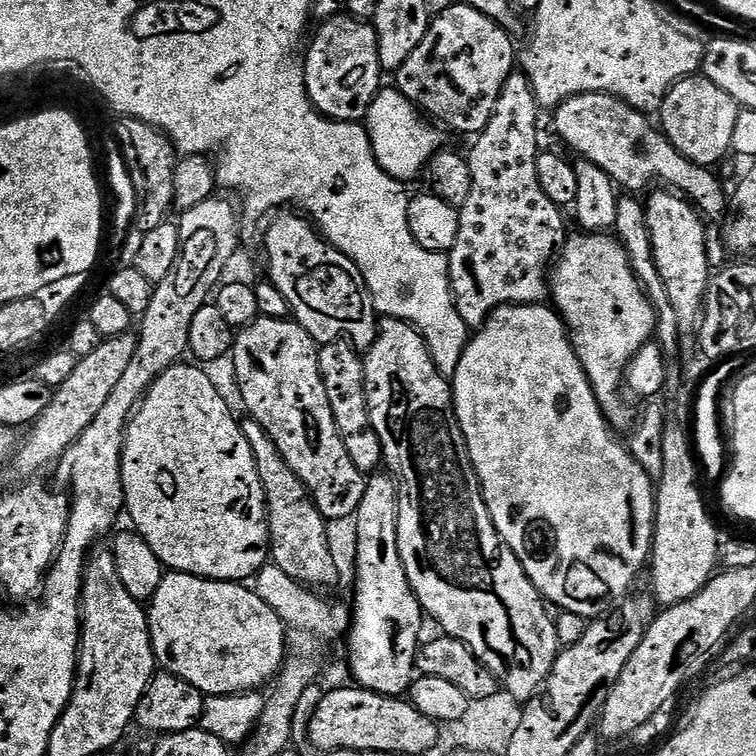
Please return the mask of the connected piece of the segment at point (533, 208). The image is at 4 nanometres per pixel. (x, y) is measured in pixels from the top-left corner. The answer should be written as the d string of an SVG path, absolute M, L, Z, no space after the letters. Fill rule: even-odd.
M514 70L506 78L506 82L502 86L502 94L498 94L498 106L494 106L494 114L490 118L490 122L475 137L476 140L472 144L472 149L466 152L466 159L470 166L470 178L472 179L472 189L470 190L470 198L466 198L466 202L460 207L460 233L458 234L458 242L454 242L451 252L447 253L448 257L448 277L452 283L452 295L456 298L456 309L462 318L462 322L466 322L466 326L470 330L481 328L488 320L488 316L494 310L498 310L507 304L543 304L550 296L550 269L553 267L554 261L561 255L562 249L566 243L566 235L564 236L564 216L561 205L550 202L550 198L546 198L546 190L542 190L542 186L538 182L538 166L536 165L536 157L542 151L540 140L536 137L536 123L540 120L542 109L538 101L534 98L534 90L530 86L530 82L524 77L523 71Z

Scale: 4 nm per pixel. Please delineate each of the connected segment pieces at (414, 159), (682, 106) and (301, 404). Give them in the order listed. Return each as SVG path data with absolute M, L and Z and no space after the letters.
M395 86L381 87L368 111L366 127L376 161L382 170L401 182L414 179L423 168L425 171L441 147L440 136L431 126L420 109L411 104Z
M702 74L688 76L673 86L658 113L658 124L668 140L690 162L716 166L724 155L732 152L734 122L742 111L739 104L726 90L714 86Z
M260 316L253 324L235 333L231 360L240 396L248 407L247 415L259 422L266 434L270 434L290 470L294 470L294 474L298 474L298 478L308 487L308 493L312 495L312 501L324 515L325 521L355 517L362 502L366 476L358 470L358 466L354 466L354 462L350 462L350 454L346 454L346 446L338 434L338 426L330 410L330 398L326 398L326 386L322 382L320 348L316 339L295 319L279 320Z

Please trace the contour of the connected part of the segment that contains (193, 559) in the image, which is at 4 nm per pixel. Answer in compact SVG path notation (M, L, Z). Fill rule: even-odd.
M177 362L167 368L148 388L148 392L140 401L128 428L124 432L124 449L122 450L122 486L124 487L124 506L126 516L132 519L131 527L138 535L144 536L151 550L160 559L165 569L173 572L185 572L191 576L201 576L203 580L230 580L248 582L256 573L269 563L270 541L268 539L268 503L264 497L262 478L258 474L258 466L254 462L254 454L250 450L250 442L246 442L241 421L236 421L232 408L220 397L216 384L203 372L203 367L195 363Z

